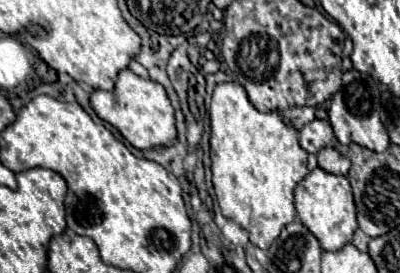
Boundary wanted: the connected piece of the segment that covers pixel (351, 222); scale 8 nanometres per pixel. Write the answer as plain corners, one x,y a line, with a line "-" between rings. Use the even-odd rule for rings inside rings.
315,167
303,181
295,185
295,209
301,223
319,239
325,251
337,251
343,243
349,243
353,231
357,229
355,203
349,179
345,175
327,173
321,167

